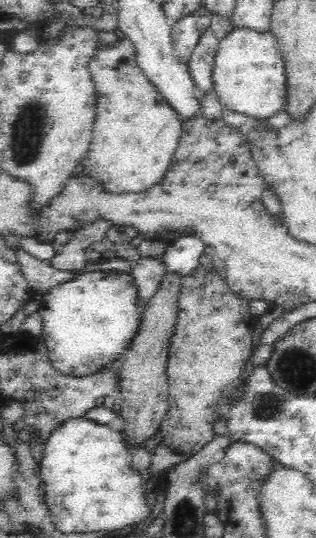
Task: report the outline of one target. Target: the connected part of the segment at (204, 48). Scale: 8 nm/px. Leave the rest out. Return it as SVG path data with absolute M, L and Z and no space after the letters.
M210 29L199 40L191 58L187 62L190 76L197 91L202 96L214 96L213 64L219 46L219 40Z

